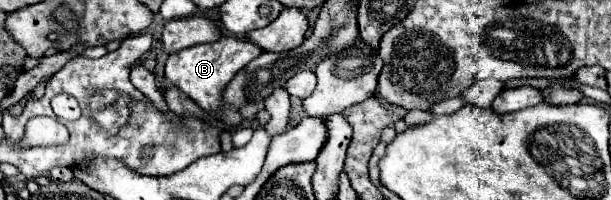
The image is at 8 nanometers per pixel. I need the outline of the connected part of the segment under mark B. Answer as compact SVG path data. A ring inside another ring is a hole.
M235 36L219 38L211 44L197 44L191 48L185 48L183 52L177 52L175 56L167 58L165 64L165 80L179 88L185 96L189 96L197 106L207 110L221 108L221 92L227 86L227 82L251 60L255 60L263 50L249 40L239 40Z

